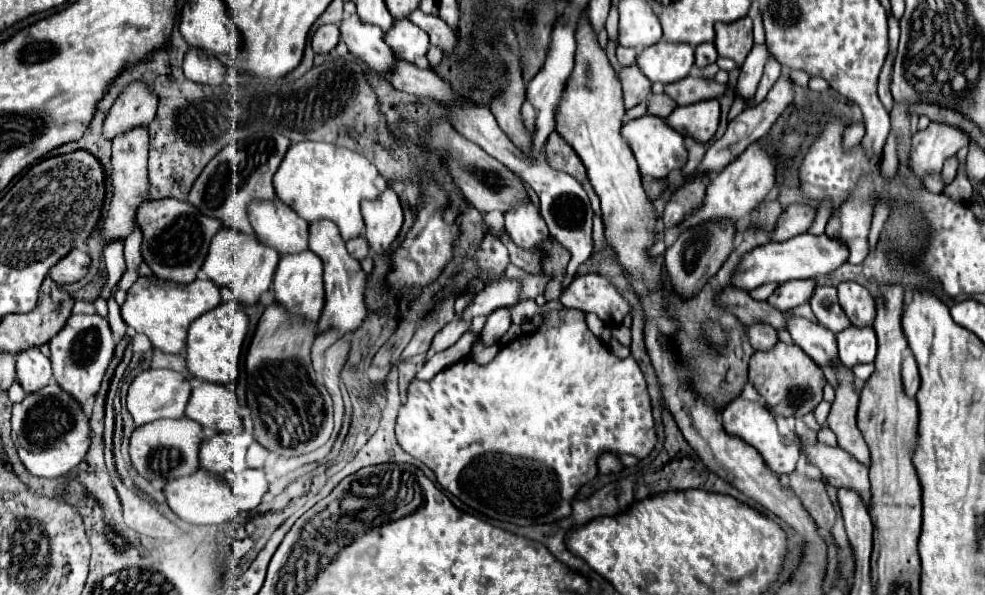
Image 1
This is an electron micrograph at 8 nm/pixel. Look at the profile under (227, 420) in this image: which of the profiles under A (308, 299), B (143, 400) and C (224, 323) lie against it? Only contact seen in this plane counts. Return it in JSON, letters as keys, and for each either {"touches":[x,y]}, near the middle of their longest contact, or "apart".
{"A":"apart","B":{"touches":[187,400]},"C":{"touches":[214,382]}}

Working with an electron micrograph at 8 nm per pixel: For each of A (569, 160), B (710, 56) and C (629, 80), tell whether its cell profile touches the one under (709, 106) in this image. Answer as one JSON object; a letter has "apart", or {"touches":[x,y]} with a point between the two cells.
{"A":"apart","B":"apart","C":"apart"}

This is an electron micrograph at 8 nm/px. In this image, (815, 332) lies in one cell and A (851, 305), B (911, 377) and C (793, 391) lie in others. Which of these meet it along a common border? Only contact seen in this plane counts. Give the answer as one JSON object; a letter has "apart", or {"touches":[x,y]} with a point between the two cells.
{"A":"apart","B":"apart","C":{"touches":[807,354]}}

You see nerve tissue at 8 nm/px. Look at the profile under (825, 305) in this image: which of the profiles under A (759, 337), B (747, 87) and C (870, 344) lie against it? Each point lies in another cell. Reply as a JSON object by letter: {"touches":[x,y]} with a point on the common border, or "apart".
{"A":"apart","B":"apart","C":{"touches":[842,329]}}

